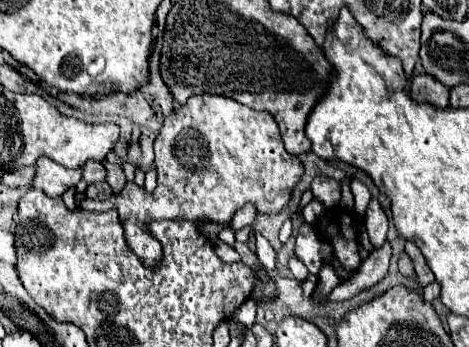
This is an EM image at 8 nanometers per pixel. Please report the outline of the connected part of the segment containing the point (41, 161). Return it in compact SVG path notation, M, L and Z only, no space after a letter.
M38 158L34 188L46 192L50 198L60 198L68 188L74 188L82 179L82 169L70 170L50 162L50 158Z

